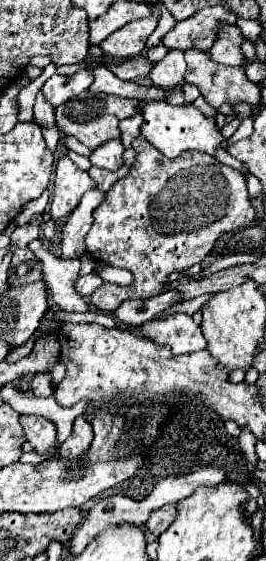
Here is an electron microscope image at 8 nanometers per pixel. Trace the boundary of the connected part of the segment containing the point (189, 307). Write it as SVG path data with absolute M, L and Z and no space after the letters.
M203 294L197 298L178 303L177 305L171 307L169 311L165 311L165 313L163 313L163 317L165 317L165 315L169 315L169 313L177 312L184 312L189 316L192 316L196 311L201 309L202 305L205 304L211 296L212 294Z

